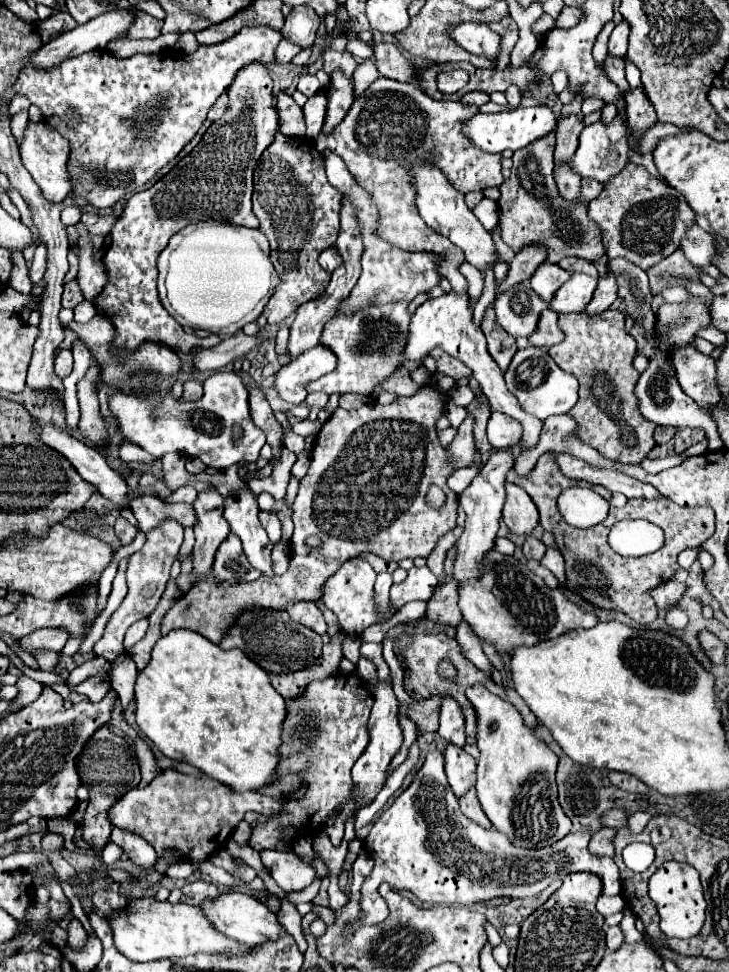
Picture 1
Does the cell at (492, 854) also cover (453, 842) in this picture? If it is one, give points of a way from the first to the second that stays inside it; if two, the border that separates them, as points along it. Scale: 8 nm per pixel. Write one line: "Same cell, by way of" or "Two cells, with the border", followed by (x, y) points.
Same cell, by way of (489, 856)

